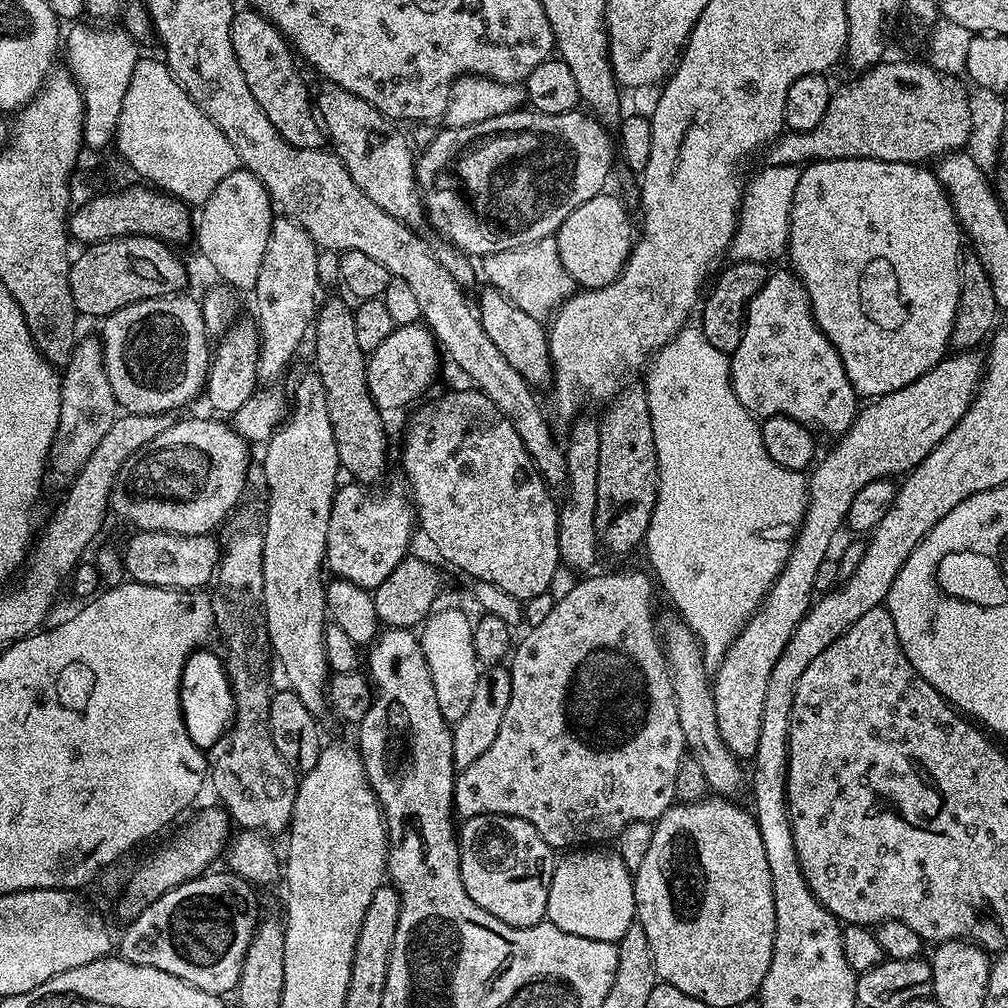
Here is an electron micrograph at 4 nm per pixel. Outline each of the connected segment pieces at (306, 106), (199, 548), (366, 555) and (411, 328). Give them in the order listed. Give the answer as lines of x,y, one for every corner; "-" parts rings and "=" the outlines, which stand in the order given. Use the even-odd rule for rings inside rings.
255,10
247,11
237,11
232,17
232,45
238,66
242,66
242,74
246,74
246,86
250,86
250,94
254,94
266,118
270,118
274,130
278,130
278,134
286,142
296,148
317,147
319,140
316,139
319,136
321,139
322,132
314,111
314,100
310,95
310,88
308,92
300,77
297,57
289,41
267,16
262,16
=
137,531
124,544
122,557
124,570
129,581
173,588
179,592
194,592
205,587
208,579
217,575
222,555
221,545
215,535
183,536
165,532
=
347,483
337,487
336,497
332,500
326,538
326,568
333,577
349,580
360,588
375,590
409,555
412,528
414,532
418,524
416,510
407,495
372,492
376,490
363,484
=
423,323
393,327
390,338
386,338
386,342
382,342
382,346
378,346
378,350
367,357
366,382
372,401
384,414
396,412
399,408
414,403
435,382
440,360
442,361
442,353
437,342

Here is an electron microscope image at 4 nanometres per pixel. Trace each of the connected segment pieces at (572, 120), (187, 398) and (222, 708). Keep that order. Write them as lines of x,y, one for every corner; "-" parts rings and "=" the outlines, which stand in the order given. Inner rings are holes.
517,110
510,113
500,114
476,125
465,128
441,127
441,132
424,148
424,153
419,153
416,165
416,187
420,189
420,199
424,201
424,210
427,223
433,224
447,243
463,252
469,258
483,258
493,256
499,252
509,252
515,248
526,248
530,244
541,243
551,237
566,222
566,218
582,202
590,202
590,198
601,195
605,191
604,183
612,172
612,156
614,160
614,140
608,137
609,129
601,124
595,116
584,110
567,112
566,114
542,114
535,110
=
177,294
174,296
160,296
156,300
140,300
137,304
127,304
122,310
111,312
109,316
103,317
102,324
104,329
98,333
98,339
104,345
104,365
108,371
110,378
110,390
114,390
114,398
117,405
125,413
137,412
138,414
162,414
163,412
175,413
176,408
180,408
183,404
188,404
196,395
203,393
206,388
206,381
210,371
210,346
208,343
210,337
204,319
202,318
202,310
200,309
200,300
194,298
191,300
188,294
=
210,648
192,652
183,666
179,698
187,733
201,751
207,752
231,728
236,716
236,706
223,657
210,651

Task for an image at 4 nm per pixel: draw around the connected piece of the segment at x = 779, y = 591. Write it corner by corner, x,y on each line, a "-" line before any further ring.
960,350
945,355
940,363
910,386
865,403
868,405
857,411
855,423
835,443
837,445
828,457
811,469
812,476
810,472
807,477
808,508
780,577
772,584
760,611
740,632
714,674
712,697
718,714
718,730
722,742
737,758
755,757
758,734
762,734
762,702
766,702
770,670
774,670
774,662
778,662
798,622
814,603
814,578
818,566
829,559
832,539
839,528
845,527
854,494
870,482
900,478
919,466
932,453
934,446
938,446
938,442
958,426
962,414
966,414
980,388
985,371
986,360
979,351

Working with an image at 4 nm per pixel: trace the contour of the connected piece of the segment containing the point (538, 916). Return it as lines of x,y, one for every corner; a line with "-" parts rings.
469,816
459,825
460,877
466,894
482,910
494,914
502,922
515,928
529,928
547,917
546,902
550,894
550,878
556,869
557,853
544,841
542,834
522,818
513,816

